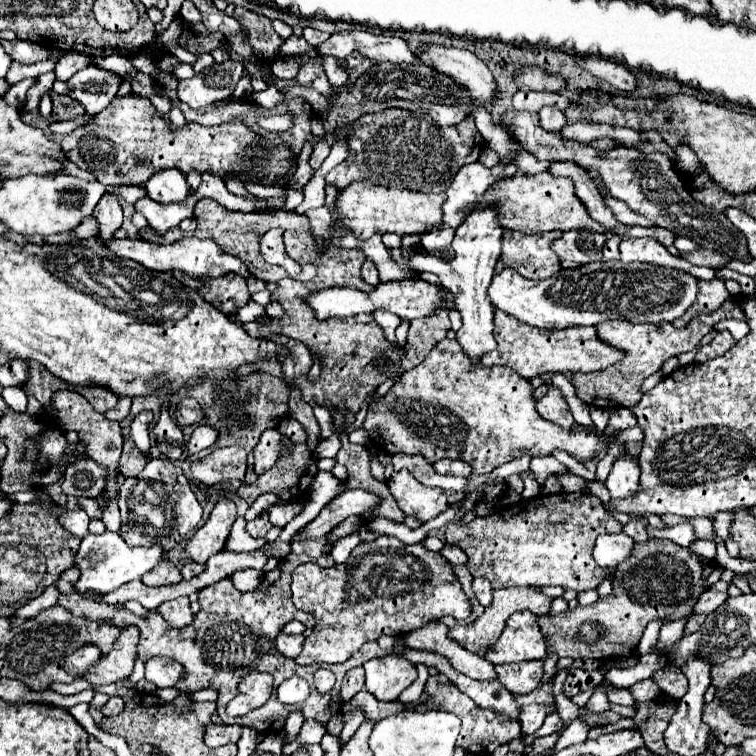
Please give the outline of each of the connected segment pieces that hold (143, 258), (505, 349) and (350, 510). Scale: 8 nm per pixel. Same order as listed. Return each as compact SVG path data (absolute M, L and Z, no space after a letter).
M195 236L176 240L172 244L160 246L160 244L152 244L146 240L112 240L104 244L106 248L110 248L114 254L122 256L122 258L130 258L140 262L142 266L146 266L148 270L156 270L156 272L168 272L168 270L182 270L192 278L220 278L226 274L238 274L242 278L248 278L250 272L246 268L246 264L230 254L224 254L224 250L218 246L212 239L200 240Z
M494 310L494 338L496 338L496 350L486 352L480 358L482 366L508 366L522 378L536 378L546 372L596 372L604 370L616 360L620 360L624 354L596 336L594 326L574 326L564 330L540 330L530 328L526 324L520 324L516 318Z
M346 490L346 492L338 494L332 502L328 502L308 526L304 526L300 532L296 532L296 536L300 536L300 534L302 536L324 536L332 528L336 528L342 520L346 520L348 516L358 516L358 514L364 514L366 510L374 508L376 502L378 500L364 490Z

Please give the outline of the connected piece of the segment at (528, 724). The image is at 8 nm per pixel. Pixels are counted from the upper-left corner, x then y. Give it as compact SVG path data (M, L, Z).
M530 704L530 706L520 708L520 726L522 726L522 734L524 734L524 736L534 734L534 732L542 726L546 714L550 714L550 712L556 712L556 706Z

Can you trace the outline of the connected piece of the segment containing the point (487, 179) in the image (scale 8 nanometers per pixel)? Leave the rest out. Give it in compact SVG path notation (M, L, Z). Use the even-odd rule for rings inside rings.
M480 162L464 164L452 180L450 188L446 190L448 198L442 206L442 224L437 228L428 228L420 235L445 228L456 228L466 218L466 210L482 198L486 188L490 188L500 178L513 176L516 171L517 166L513 163L504 168L500 168L500 164L494 168L486 168Z

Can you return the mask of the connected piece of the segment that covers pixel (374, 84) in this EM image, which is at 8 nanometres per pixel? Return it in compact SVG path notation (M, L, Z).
M382 62L372 66L368 72L364 72L354 84L352 92L346 92L344 88L338 92L338 96L330 104L332 118L324 120L326 142L332 146L336 142L336 132L340 132L340 128L348 126L350 122L358 120L358 116L370 112L382 112L386 108L404 108L410 112L428 114L440 126L454 126L462 122L466 116L470 116L472 110L478 108L478 104L476 100L472 100L468 90L456 84L456 80L450 80L450 76L444 76L426 64L414 66L414 64Z

